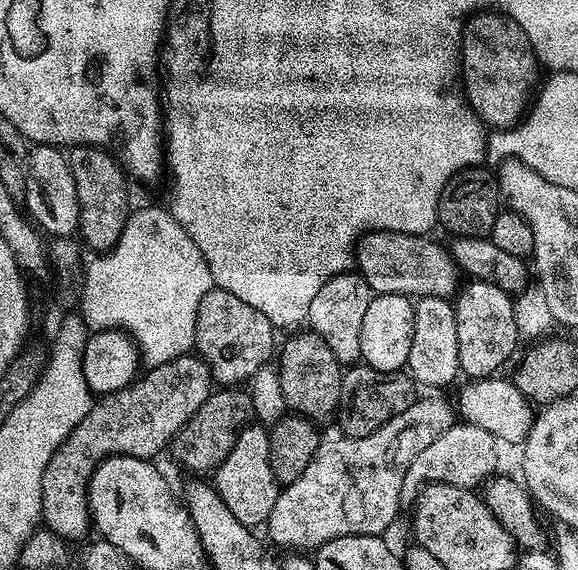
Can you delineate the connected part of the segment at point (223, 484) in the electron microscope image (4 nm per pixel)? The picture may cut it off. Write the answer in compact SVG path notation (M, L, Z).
M252 427L240 429L230 454L226 454L226 458L214 470L214 487L222 502L226 502L226 506L230 508L230 514L238 518L238 522L249 526L264 526L274 510L274 502L279 498L282 486L274 478L269 429Z

